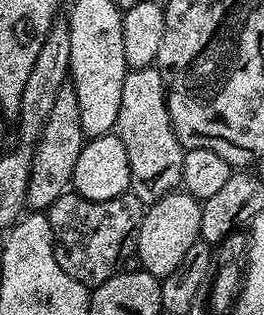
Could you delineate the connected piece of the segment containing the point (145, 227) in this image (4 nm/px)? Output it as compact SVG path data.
M175 191L164 195L155 205L149 206L140 223L140 235L136 256L139 266L156 278L167 277L176 271L176 266L183 261L184 255L202 236L200 215L202 202L185 191Z

